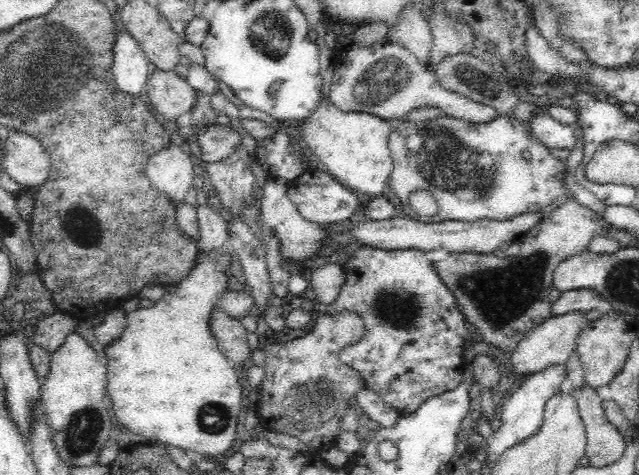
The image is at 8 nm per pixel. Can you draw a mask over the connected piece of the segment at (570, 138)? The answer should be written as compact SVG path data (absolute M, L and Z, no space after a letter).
M538 109L531 118L528 127L534 139L549 149L558 148L558 150L574 149L577 139L572 126L563 124L551 116L550 110L544 111Z

